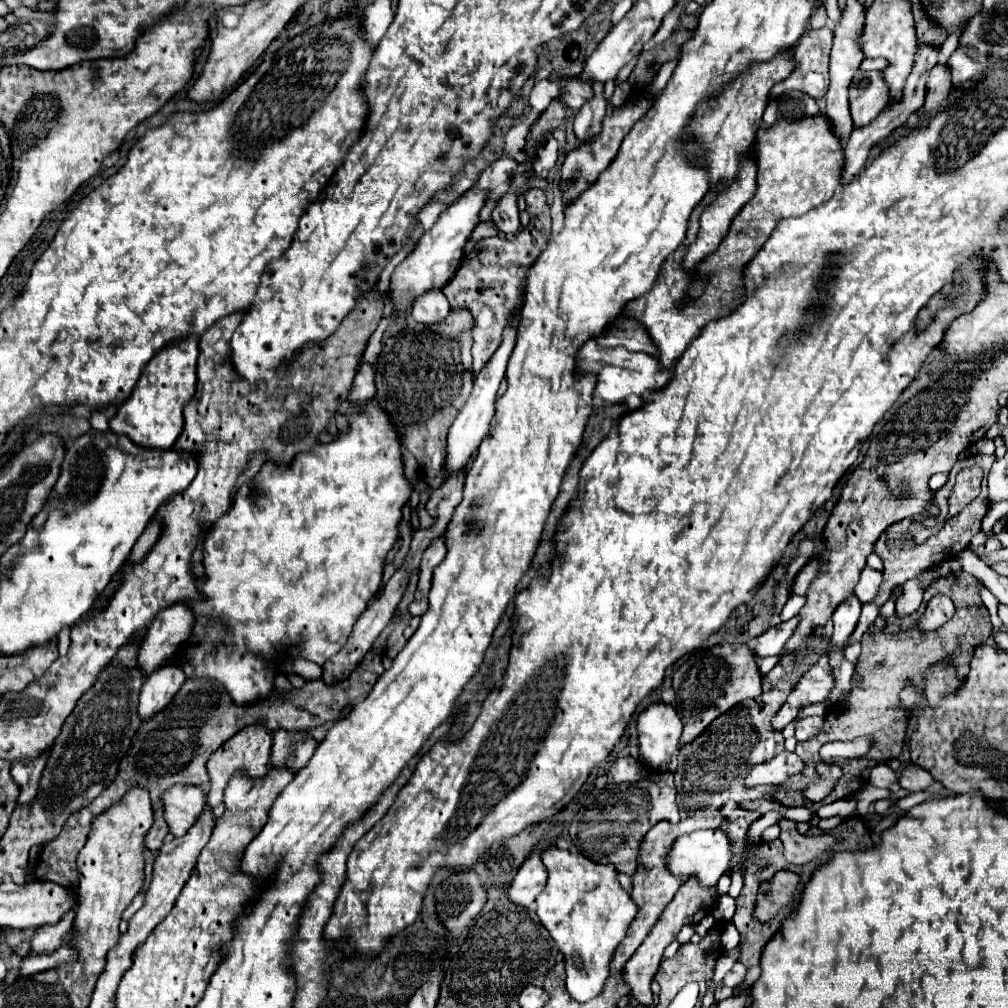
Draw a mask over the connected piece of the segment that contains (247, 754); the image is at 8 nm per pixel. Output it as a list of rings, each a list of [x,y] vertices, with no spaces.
[[[252,724],[234,734],[216,754],[212,754],[212,760],[208,760],[208,774],[210,774],[210,792],[206,796],[206,802],[210,806],[218,806],[222,802],[224,788],[230,780],[230,776],[238,770],[242,770],[248,776],[264,776],[268,772],[268,762],[270,762],[270,750],[272,748],[272,730],[268,730],[262,724]]]

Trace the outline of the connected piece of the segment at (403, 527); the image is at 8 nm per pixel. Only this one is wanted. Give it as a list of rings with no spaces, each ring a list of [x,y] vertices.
[[[402,519],[402,522],[400,522],[400,526],[398,526],[398,530],[400,532],[400,538],[401,538],[401,547],[393,560],[393,565],[396,570],[404,562],[406,554],[410,548],[411,529],[412,529],[411,525],[406,520]]]

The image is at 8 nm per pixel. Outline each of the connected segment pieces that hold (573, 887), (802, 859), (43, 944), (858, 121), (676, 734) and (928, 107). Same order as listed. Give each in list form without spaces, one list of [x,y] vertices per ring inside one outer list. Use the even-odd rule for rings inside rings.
[[[548,848],[540,858],[548,870],[548,882],[536,898],[536,914],[566,958],[566,986],[570,996],[578,1002],[588,1002],[600,994],[608,978],[612,952],[636,916],[636,904],[618,884],[618,872],[612,866],[596,864],[578,852],[560,848]]]
[[[782,818],[778,824],[782,828],[780,840],[784,844],[784,854],[790,864],[818,862],[822,854],[830,852],[830,836],[802,836],[796,830],[796,822],[786,818]]]
[[[70,910],[64,914],[64,918],[58,924],[48,924],[48,926],[36,928],[36,932],[32,936],[32,954],[52,954],[62,944],[62,936],[70,932],[74,916],[76,916],[76,912]]]
[[[858,70],[850,90],[850,112],[854,126],[870,124],[890,102],[884,74]]]
[[[656,702],[636,718],[640,758],[656,770],[668,770],[672,754],[678,750],[682,722],[674,706]]]
[[[936,64],[930,70],[928,76],[928,84],[926,84],[926,102],[924,102],[924,110],[932,116],[938,112],[940,104],[946,100],[948,92],[952,88],[952,80],[950,80],[950,68],[946,64]]]

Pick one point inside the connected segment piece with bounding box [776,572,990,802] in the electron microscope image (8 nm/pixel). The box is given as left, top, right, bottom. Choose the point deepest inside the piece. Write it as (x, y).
(893, 648)

